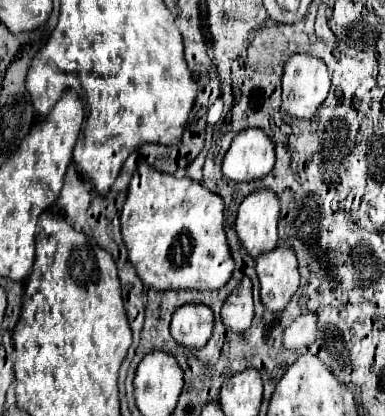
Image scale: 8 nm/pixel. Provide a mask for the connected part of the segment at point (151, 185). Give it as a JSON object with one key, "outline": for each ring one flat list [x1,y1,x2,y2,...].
{"outline":[[139,164,131,178,121,212,121,236,127,258,145,288,165,290,219,290,233,272,233,258,223,232,221,196,205,190,191,178,177,178]]}

